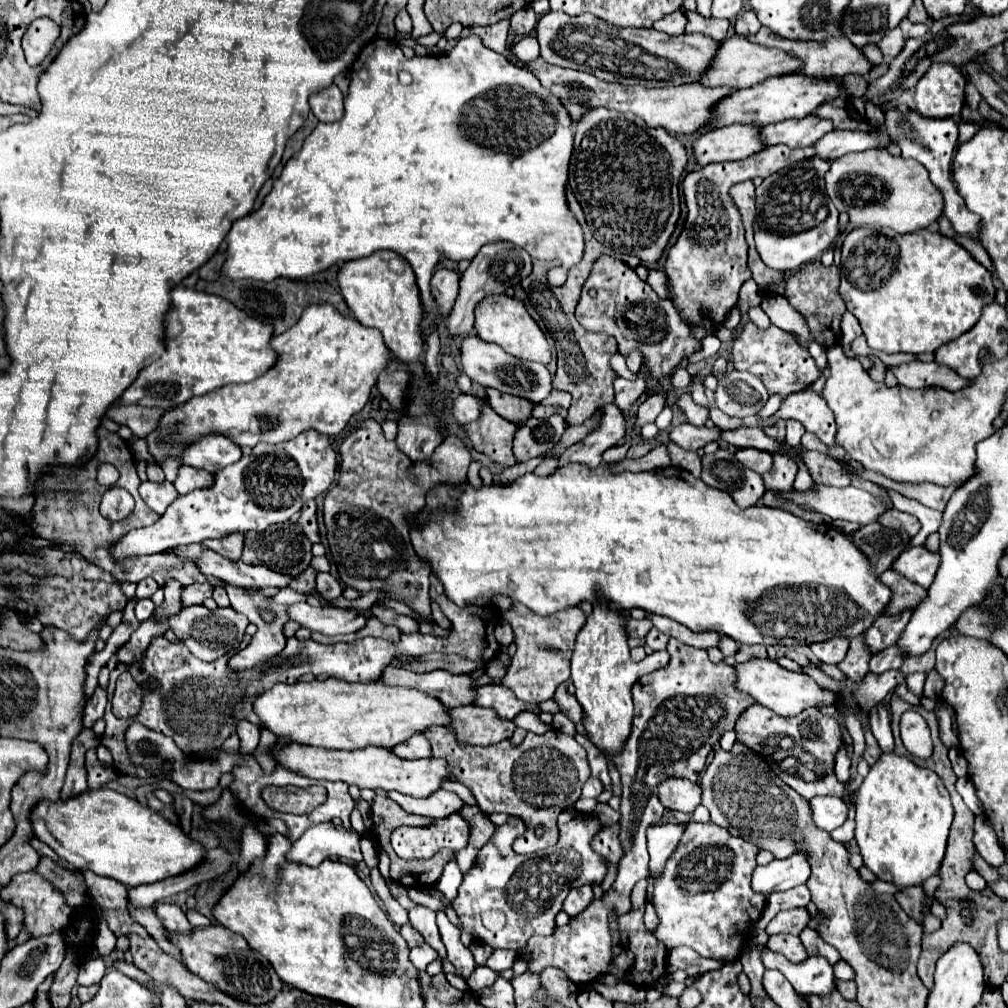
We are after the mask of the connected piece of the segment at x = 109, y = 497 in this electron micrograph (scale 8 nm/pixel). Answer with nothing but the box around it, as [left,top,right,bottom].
[101,487,135,521]

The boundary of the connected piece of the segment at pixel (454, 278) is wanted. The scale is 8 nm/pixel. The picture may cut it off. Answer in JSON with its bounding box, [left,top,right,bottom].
[431,269,459,323]

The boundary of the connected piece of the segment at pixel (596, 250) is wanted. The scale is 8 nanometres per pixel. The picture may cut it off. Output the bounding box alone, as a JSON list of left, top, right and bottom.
[521,189,619,425]

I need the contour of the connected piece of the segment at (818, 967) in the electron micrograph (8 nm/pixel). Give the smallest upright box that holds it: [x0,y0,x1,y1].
[763,951,837,995]

